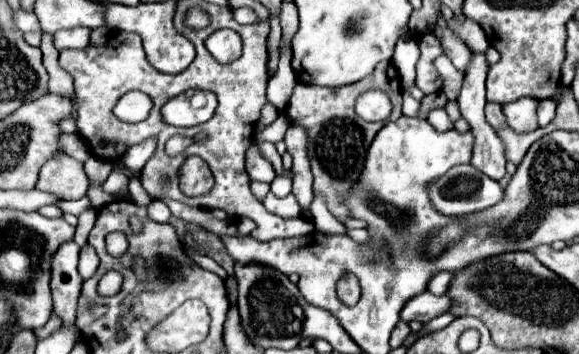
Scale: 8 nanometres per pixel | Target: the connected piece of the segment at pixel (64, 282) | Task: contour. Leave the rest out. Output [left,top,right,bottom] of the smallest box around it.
[51,242,81,326]

